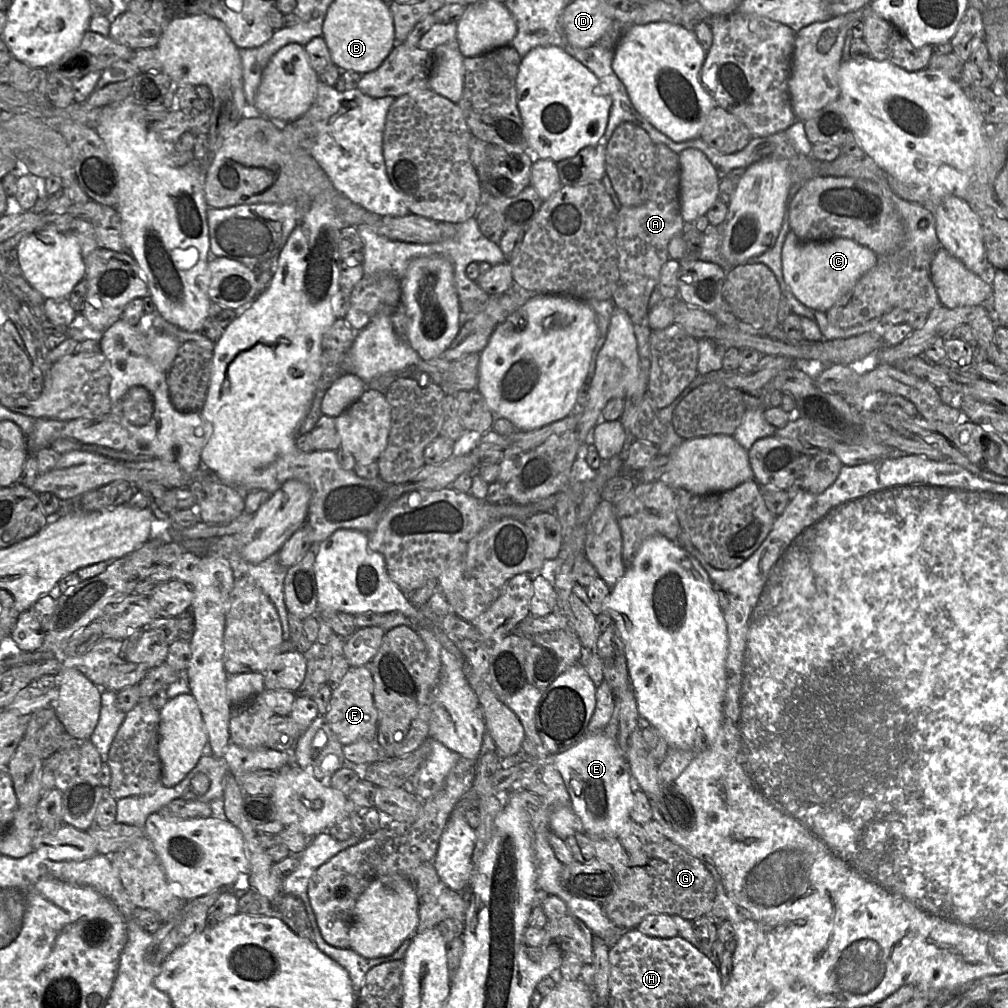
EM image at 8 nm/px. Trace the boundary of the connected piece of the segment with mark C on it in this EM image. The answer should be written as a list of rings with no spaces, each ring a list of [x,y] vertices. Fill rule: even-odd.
[[[790,230],[786,235],[782,248],[782,272],[785,282],[802,304],[813,310],[827,311],[855,286],[862,275],[876,265],[877,259],[878,255],[873,250],[852,239],[837,237],[825,240],[804,241]]]

